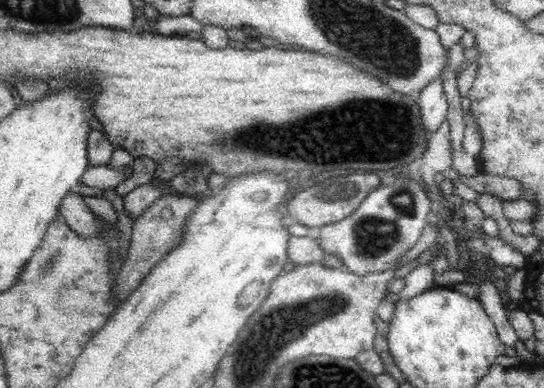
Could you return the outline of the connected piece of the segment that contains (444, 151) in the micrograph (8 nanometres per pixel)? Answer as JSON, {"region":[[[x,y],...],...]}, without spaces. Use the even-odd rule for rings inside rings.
{"region":[[[448,120],[433,133],[427,141],[426,149],[423,151],[423,164],[420,172],[421,180],[424,180],[426,188],[435,184],[435,176],[440,173],[447,173],[450,165],[453,163],[450,155],[450,136]]]}

